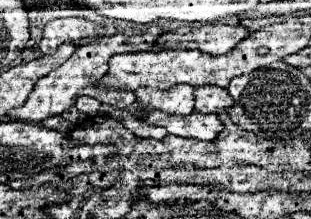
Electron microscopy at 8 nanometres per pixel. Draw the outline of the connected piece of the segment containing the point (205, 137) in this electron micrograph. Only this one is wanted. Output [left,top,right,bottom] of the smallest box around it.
[146,111,224,141]

